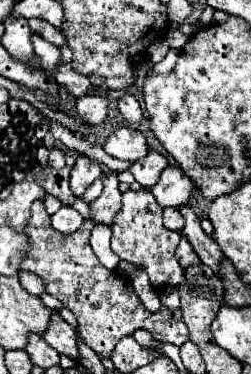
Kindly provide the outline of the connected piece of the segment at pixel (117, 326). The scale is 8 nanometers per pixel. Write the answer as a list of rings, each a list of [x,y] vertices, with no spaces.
[[[36,201],[32,205],[32,217],[28,219],[24,233],[30,235],[32,249],[26,263],[22,263],[22,269],[42,277],[46,291],[76,315],[80,337],[100,357],[110,357],[110,351],[114,351],[118,339],[122,339],[122,335],[130,335],[140,327],[148,329],[156,341],[182,345],[188,339],[188,327],[184,325],[184,321],[176,321],[164,307],[160,307],[160,311],[156,313],[150,313],[134,293],[130,279],[126,279],[124,283],[120,275],[104,269],[88,243],[90,231],[78,229],[70,235],[58,233],[50,223],[44,201]]]

